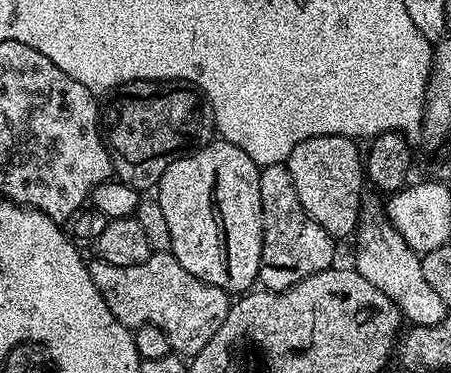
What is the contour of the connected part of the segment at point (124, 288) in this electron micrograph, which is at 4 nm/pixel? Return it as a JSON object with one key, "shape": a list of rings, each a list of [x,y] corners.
{"shape":[[[152,252],[144,262],[132,266],[114,266],[108,262],[95,260],[90,263],[89,269],[93,276],[93,284],[97,284],[105,304],[109,304],[113,316],[117,316],[117,320],[123,326],[161,328],[161,332],[169,336],[172,351],[179,356],[193,356],[201,352],[201,348],[205,348],[205,344],[213,340],[213,332],[217,332],[217,328],[225,324],[225,316],[229,316],[231,311],[232,295],[213,284],[205,284],[205,280],[197,280],[197,276],[185,272],[185,268],[181,268],[181,264],[170,252]]]}

